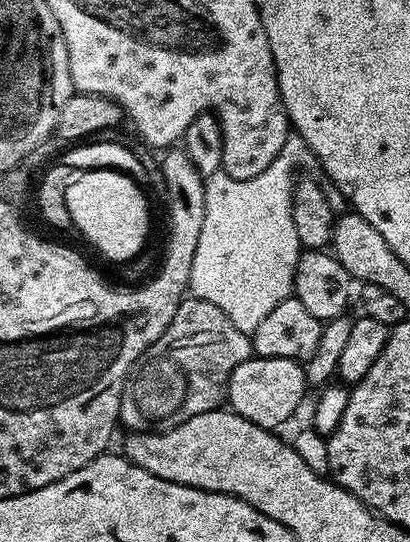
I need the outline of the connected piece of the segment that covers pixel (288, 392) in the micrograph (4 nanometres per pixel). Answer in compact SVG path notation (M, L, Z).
M253 355L238 367L234 367L228 380L226 401L231 412L242 415L242 419L263 429L276 431L279 430L279 425L286 424L295 415L304 393L306 394L306 382L301 362Z

